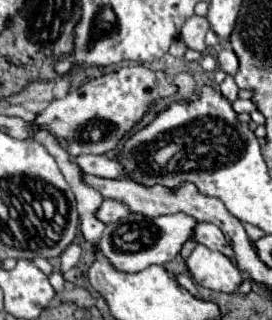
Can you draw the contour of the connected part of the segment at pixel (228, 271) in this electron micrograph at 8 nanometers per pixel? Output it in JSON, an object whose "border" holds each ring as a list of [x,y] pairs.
{"border":[[[198,245],[192,251],[192,255],[186,259],[186,265],[192,279],[198,285],[212,291],[232,293],[242,283],[242,275],[232,265],[232,261],[222,253],[212,251],[204,245]]]}

